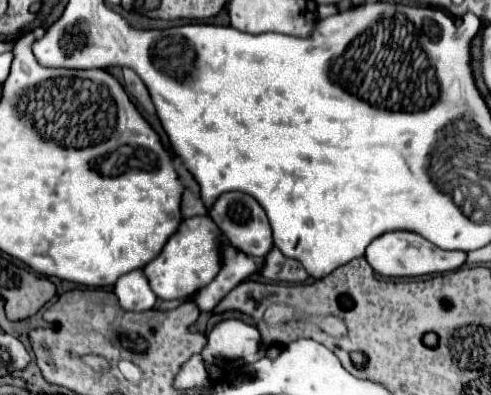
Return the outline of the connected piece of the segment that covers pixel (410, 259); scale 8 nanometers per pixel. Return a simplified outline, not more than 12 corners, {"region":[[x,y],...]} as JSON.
{"region":[[389,231],[365,251],[387,277],[457,271],[465,251],[443,251],[413,231]]}

